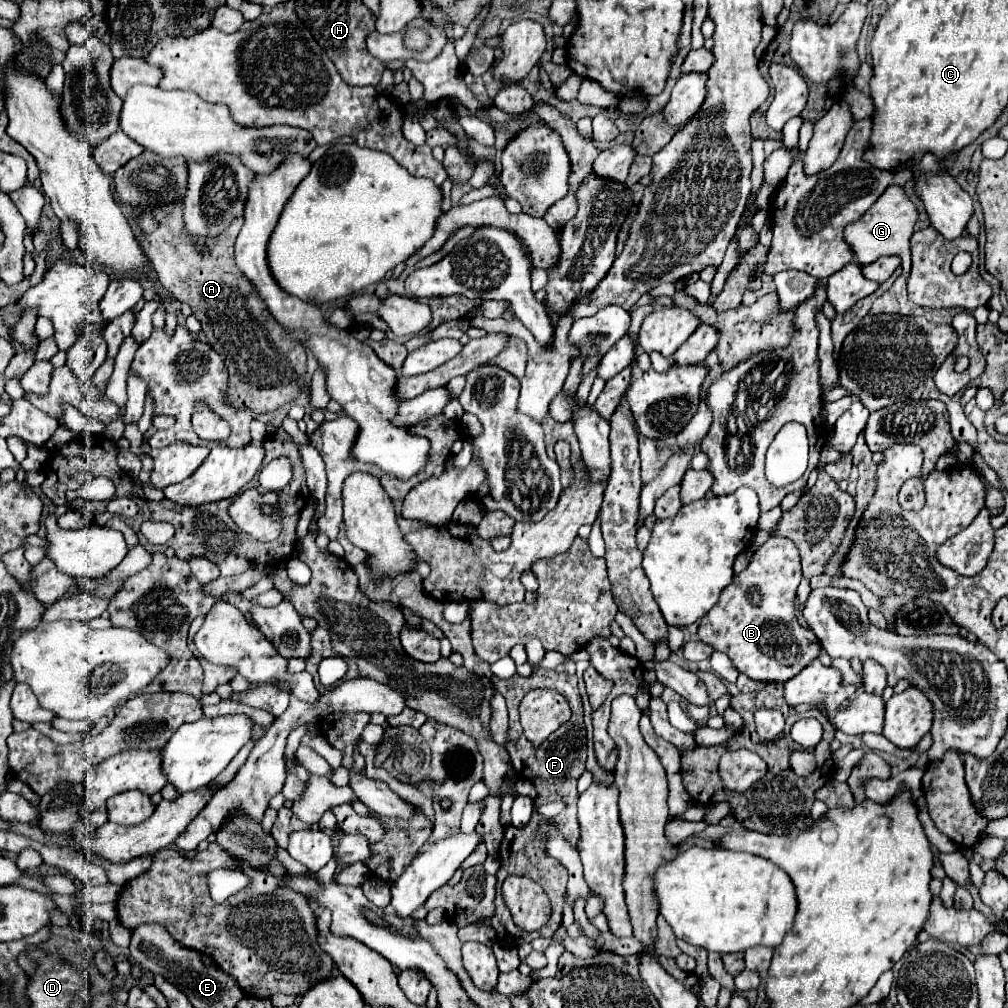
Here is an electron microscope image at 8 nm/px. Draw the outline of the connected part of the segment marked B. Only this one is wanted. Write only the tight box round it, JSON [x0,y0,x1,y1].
[699,537,819,683]

